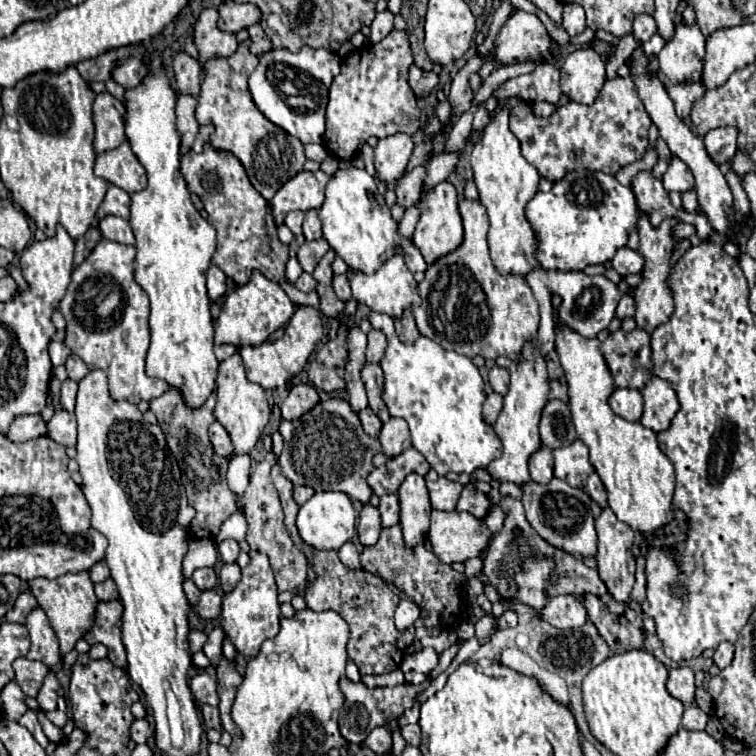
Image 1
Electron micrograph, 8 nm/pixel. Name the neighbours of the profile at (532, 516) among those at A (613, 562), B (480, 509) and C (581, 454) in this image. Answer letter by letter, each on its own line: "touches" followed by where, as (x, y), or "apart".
A: touches (597, 537)
B: apart
C: touches (568, 483)

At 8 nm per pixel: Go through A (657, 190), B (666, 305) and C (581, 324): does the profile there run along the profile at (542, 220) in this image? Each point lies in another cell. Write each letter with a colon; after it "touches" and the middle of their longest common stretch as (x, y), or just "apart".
A: touches (635, 200)
B: touches (637, 222)
C: touches (560, 269)

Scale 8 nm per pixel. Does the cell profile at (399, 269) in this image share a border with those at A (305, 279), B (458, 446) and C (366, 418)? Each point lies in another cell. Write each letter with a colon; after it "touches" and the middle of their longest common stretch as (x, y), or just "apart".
A: apart
B: touches (383, 313)
C: apart

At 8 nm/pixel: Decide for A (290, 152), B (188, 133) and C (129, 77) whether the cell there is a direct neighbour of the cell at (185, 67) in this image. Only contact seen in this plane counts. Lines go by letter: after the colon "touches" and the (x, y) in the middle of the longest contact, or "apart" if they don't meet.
A: touches (200, 82)
B: touches (187, 93)
C: apart

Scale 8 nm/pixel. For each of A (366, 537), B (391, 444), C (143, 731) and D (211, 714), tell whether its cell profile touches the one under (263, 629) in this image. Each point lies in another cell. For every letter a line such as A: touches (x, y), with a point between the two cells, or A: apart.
A: apart
B: apart
C: apart
D: apart

